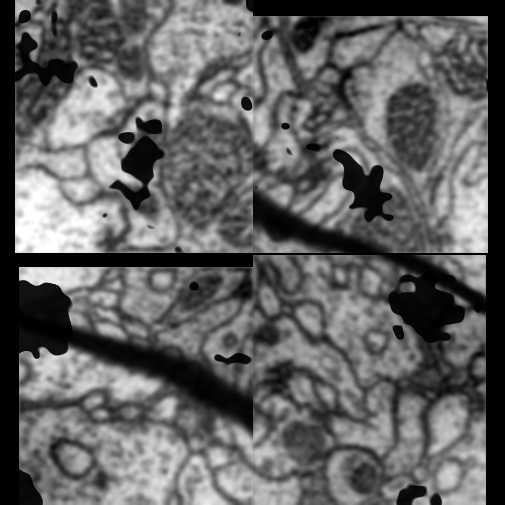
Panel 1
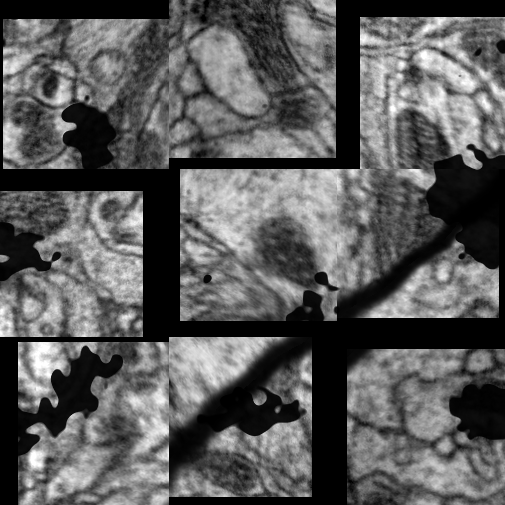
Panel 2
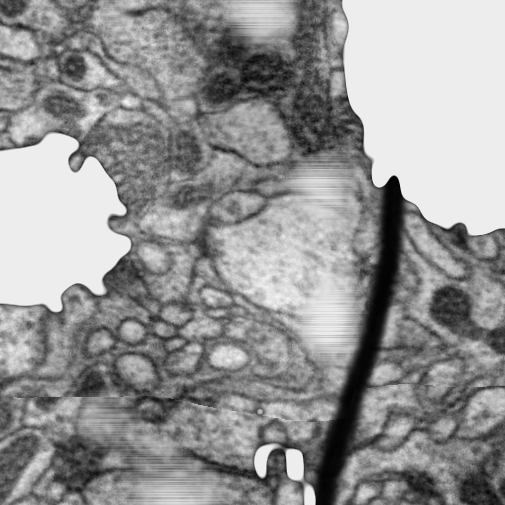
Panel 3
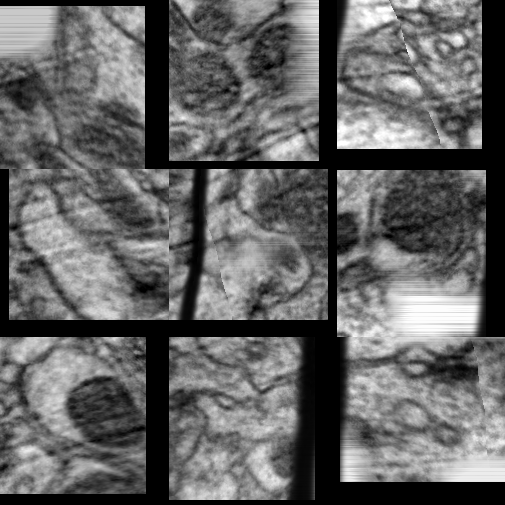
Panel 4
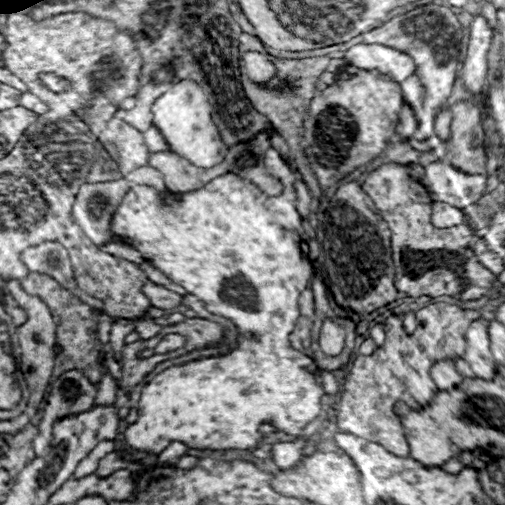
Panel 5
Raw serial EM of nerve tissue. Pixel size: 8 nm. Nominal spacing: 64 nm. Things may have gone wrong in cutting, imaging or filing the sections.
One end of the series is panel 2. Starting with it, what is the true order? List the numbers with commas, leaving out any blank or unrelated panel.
2, 5, 4, 1, 3

